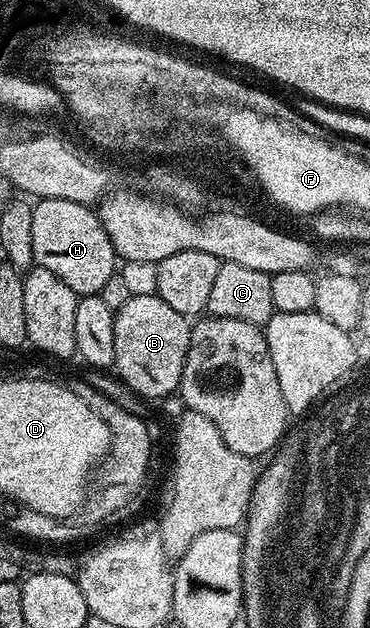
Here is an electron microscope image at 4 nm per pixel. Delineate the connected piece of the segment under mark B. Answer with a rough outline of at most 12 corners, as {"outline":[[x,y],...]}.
{"outline":[[153,295],[116,309],[114,369],[162,400],[179,386],[190,319]]}

